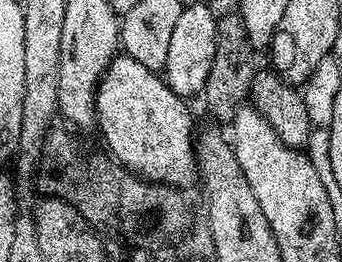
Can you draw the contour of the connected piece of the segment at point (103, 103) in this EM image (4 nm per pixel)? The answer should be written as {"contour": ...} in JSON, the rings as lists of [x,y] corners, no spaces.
{"contour":[[[118,54],[109,62],[97,86],[97,127],[109,146],[108,154],[134,175],[140,175],[152,183],[165,183],[178,189],[186,189],[193,182],[196,184],[199,176],[193,115],[185,103],[188,102],[175,94],[158,72],[147,69],[147,65],[139,65],[139,61],[130,55]]]}

